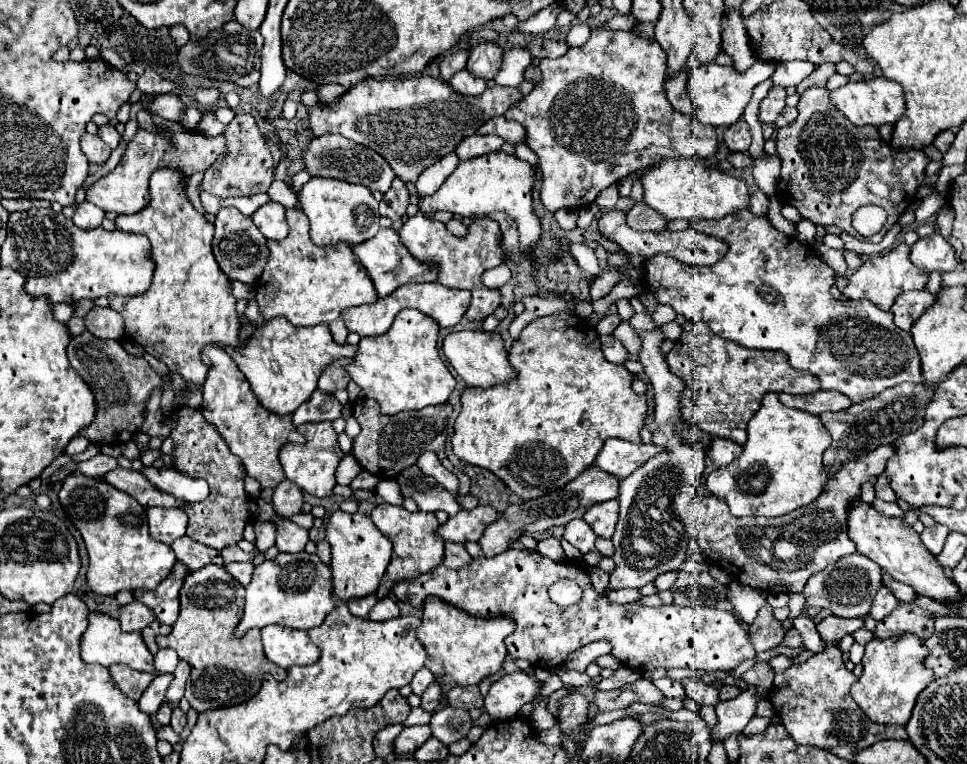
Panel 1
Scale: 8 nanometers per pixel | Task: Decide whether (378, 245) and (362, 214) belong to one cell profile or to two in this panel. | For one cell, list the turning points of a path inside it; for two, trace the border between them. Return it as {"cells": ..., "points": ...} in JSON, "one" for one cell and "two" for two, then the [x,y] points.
{"cells":"two","points":[[352,247],[357,244],[365,243],[367,240],[373,238],[373,236],[376,236],[380,228]]}

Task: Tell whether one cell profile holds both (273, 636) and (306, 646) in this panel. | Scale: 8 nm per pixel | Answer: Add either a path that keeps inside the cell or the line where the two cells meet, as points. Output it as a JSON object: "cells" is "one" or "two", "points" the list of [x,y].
{"cells":"one","points":[[291,642]]}

